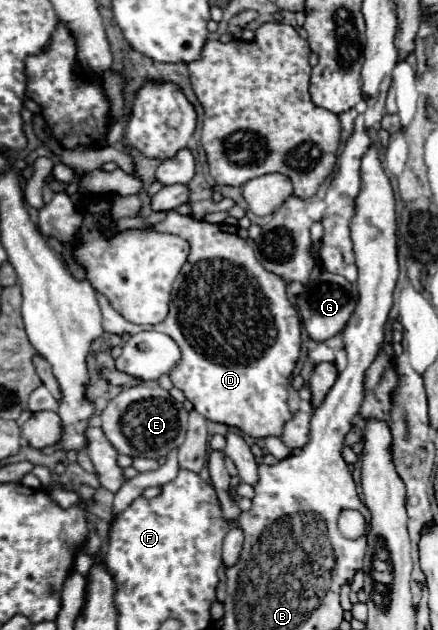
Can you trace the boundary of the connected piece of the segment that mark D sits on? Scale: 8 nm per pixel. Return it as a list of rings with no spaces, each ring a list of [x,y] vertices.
[[[168,211],[164,221],[154,223],[146,229],[178,235],[190,245],[190,255],[172,287],[170,313],[158,325],[134,325],[128,323],[118,311],[114,311],[102,293],[96,293],[98,305],[102,309],[104,331],[116,335],[134,335],[142,329],[154,329],[166,333],[176,341],[182,353],[180,361],[170,371],[170,379],[174,387],[178,387],[186,395],[186,399],[192,401],[198,413],[202,413],[210,421],[238,427],[252,437],[278,437],[278,433],[282,433],[282,425],[292,417],[286,403],[288,383],[298,361],[302,341],[298,313],[286,299],[286,283],[280,277],[274,277],[274,273],[266,273],[266,269],[258,265],[258,259],[254,257],[254,241],[248,237],[246,229],[226,223],[212,225],[206,221],[196,221],[188,215],[180,215],[178,211]]]

